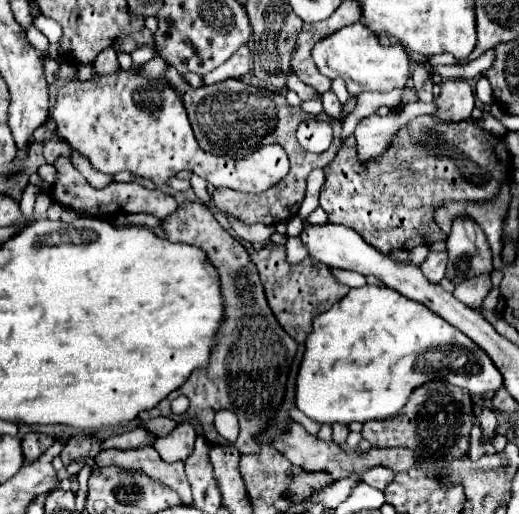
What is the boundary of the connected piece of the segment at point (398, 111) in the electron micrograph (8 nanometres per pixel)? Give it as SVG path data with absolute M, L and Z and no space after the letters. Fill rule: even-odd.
M409 102L403 104L401 108L395 108L387 116L373 114L369 118L363 118L355 134L359 162L367 164L371 160L377 160L383 154L383 150L387 150L387 146L391 144L395 132L405 128L415 116L433 114L433 112L435 112L435 104Z

